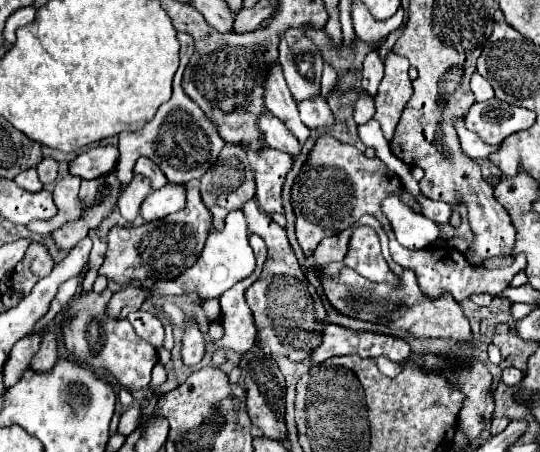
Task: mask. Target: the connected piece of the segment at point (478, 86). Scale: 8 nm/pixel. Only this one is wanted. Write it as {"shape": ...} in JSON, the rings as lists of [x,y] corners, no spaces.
{"shape":[[[473,73],[471,77],[471,91],[475,95],[475,101],[487,101],[493,97],[493,87],[479,73]]]}

